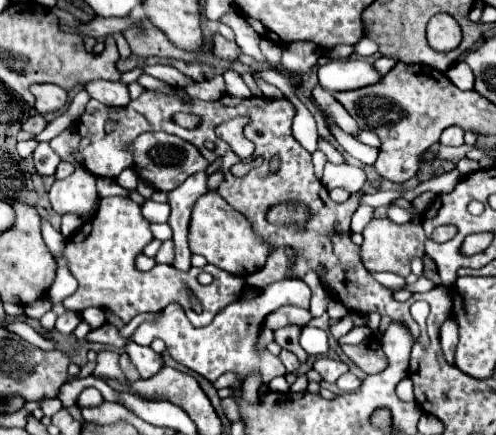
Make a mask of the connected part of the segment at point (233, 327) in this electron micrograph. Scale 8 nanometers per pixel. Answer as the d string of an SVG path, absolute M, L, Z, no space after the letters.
M279 280L267 286L255 300L237 300L235 304L227 306L223 312L219 312L219 330L207 330L207 328L195 328L187 320L187 316L179 304L169 304L163 311L161 318L157 322L143 322L135 332L133 340L137 344L147 344L153 338L161 338L167 344L167 352L183 364L185 368L199 372L205 376L209 382L215 382L221 374L225 372L237 372L241 378L245 378L249 372L259 370L263 376L263 384L269 384L271 378L285 374L285 368L281 360L273 354L265 352L255 352L255 340L259 336L259 328L263 324L263 318L277 310L279 306L293 304L293 306L303 306L305 310L309 308L311 300L311 290L303 280Z

